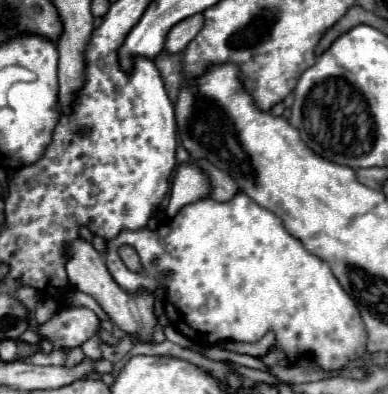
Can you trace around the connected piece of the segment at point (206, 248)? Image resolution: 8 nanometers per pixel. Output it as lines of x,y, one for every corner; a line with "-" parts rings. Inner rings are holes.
239,192
233,200
229,202
215,202
211,198
205,198
205,200
199,200
199,202
193,202
189,206
183,206
173,218
169,218
167,222
161,222
155,230
149,230
149,228
143,228
143,230
123,230
119,232
113,240
107,242
107,254
105,254
105,262
107,262
107,268
111,270
111,276
113,280
129,294
135,294
139,290
149,290
149,292
155,292
155,290
163,290
165,292
165,314
171,322
171,326
187,336
193,344
197,346
215,346
215,344
221,344
221,342
257,342
261,340
269,330
275,332
275,342
271,346
271,350
277,350
277,352
283,352
287,356
287,360
291,364
299,362
301,358
311,358
317,366
321,366
325,372
331,372
331,370
339,370
339,368
345,368
349,366
353,360
361,358
363,352
365,352
365,344
367,344
367,332
365,332
365,324
359,316
359,310
355,306
355,302
351,300
351,296
347,296
347,292
341,288
341,284
335,280
329,264
325,260
319,260
317,256
313,256
311,252
307,252
303,248
303,244
299,244
299,240
295,240
295,236
291,236
285,228
283,228
283,222
273,214
273,212
267,212
263,206
255,204
247,194
-
121,244
129,244
137,250
139,258
141,258
141,264
143,264
143,272
141,274
135,274
131,272
123,260
119,258
117,254
117,248

